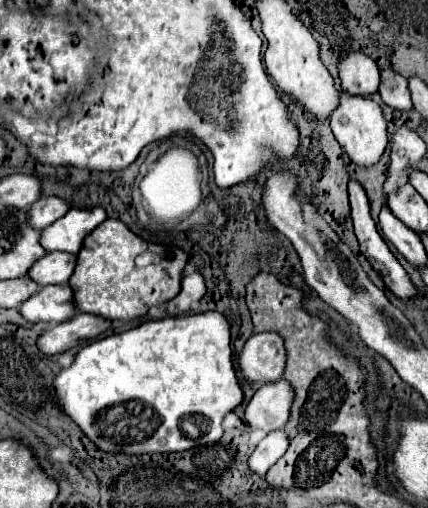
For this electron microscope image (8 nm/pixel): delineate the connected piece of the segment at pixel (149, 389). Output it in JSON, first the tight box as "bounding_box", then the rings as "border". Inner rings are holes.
{"bounding_box":[54,310,244,454],"border":[[[210,310],[210,312],[202,312],[202,314],[192,314],[192,316],[168,316],[162,320],[148,320],[132,330],[120,332],[120,334],[112,334],[106,336],[102,340],[96,340],[84,348],[80,348],[80,352],[76,354],[76,360],[70,368],[64,368],[56,380],[54,380],[54,388],[58,394],[58,402],[60,408],[84,430],[84,434],[102,450],[106,452],[130,452],[130,454],[146,454],[146,452],[182,452],[188,450],[192,446],[202,446],[208,442],[218,442],[222,436],[222,420],[228,412],[232,412],[236,406],[240,406],[244,402],[244,392],[242,386],[238,382],[236,376],[236,368],[234,368],[234,360],[232,360],[232,344],[230,344],[230,324],[226,320],[224,314]],[[102,414],[108,416],[104,418],[104,426],[98,420]]]}

